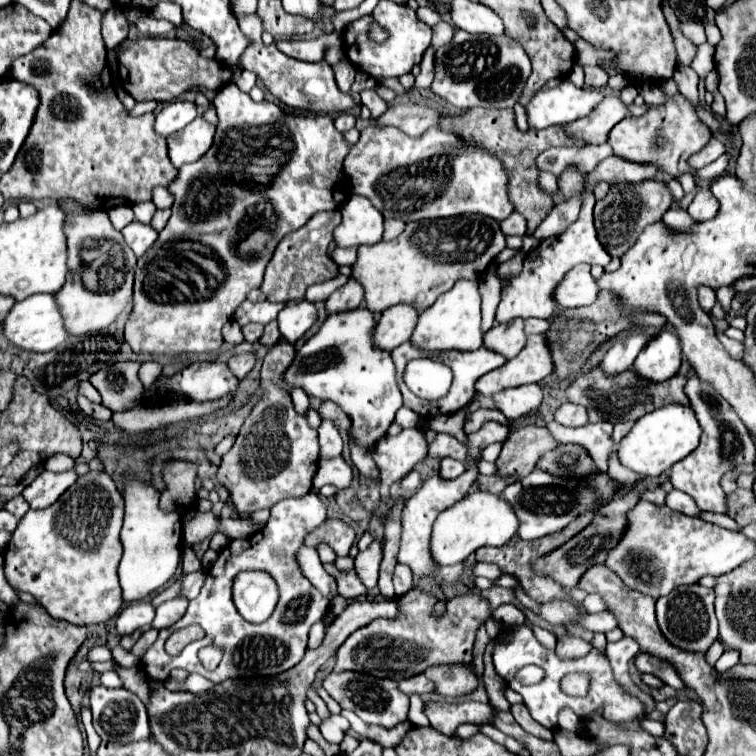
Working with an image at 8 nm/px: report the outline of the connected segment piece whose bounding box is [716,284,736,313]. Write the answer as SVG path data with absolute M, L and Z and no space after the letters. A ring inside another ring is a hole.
M728 284L728 286L722 286L722 288L718 288L718 290L716 290L716 296L718 296L718 300L720 300L720 303L726 313L730 310L734 294L736 294L734 284Z

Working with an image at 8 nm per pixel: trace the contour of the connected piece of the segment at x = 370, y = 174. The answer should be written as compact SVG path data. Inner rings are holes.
M368 126L360 132L360 140L346 156L344 174L352 184L352 192L368 196L384 218L418 222L460 214L484 214L500 222L514 212L508 198L504 164L486 148L468 144L452 130L442 130L440 126L428 128L420 138L410 138L396 128Z

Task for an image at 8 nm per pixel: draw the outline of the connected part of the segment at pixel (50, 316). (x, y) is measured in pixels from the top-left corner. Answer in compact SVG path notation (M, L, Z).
M34 294L22 302L16 302L4 320L4 332L12 344L30 352L50 352L70 338L54 294Z

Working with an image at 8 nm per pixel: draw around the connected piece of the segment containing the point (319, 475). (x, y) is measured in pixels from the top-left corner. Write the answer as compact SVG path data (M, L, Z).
M342 456L330 458L330 460L320 460L318 462L318 472L314 476L312 492L318 494L318 490L324 484L334 484L336 488L344 490L344 488L350 486L350 482L352 482L352 468L344 462Z

